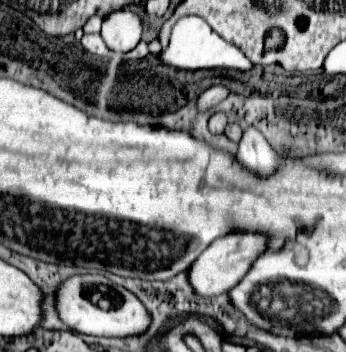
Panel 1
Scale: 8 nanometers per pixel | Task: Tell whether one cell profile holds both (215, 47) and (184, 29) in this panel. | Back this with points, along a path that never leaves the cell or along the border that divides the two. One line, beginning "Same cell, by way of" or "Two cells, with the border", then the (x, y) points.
Same cell, by way of (198, 45)

